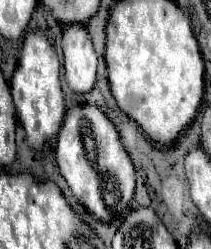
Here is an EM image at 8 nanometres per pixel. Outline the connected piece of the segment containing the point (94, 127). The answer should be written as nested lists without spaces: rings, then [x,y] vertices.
[[[78,104],[66,112],[64,124],[56,136],[56,162],[70,192],[98,220],[120,224],[126,218],[136,188],[136,170],[122,146],[116,126],[100,106]]]

